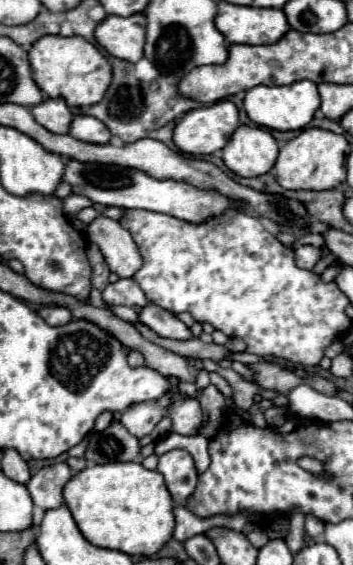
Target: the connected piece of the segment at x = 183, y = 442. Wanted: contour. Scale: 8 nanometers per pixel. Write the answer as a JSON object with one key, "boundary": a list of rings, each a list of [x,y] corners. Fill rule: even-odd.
{"boundary":[[[170,433],[166,435],[162,441],[156,443],[156,455],[164,455],[168,451],[172,451],[172,447],[176,449],[184,449],[192,455],[198,473],[204,473],[210,467],[210,451],[208,451],[208,439],[202,435],[178,435],[178,433]]]}

